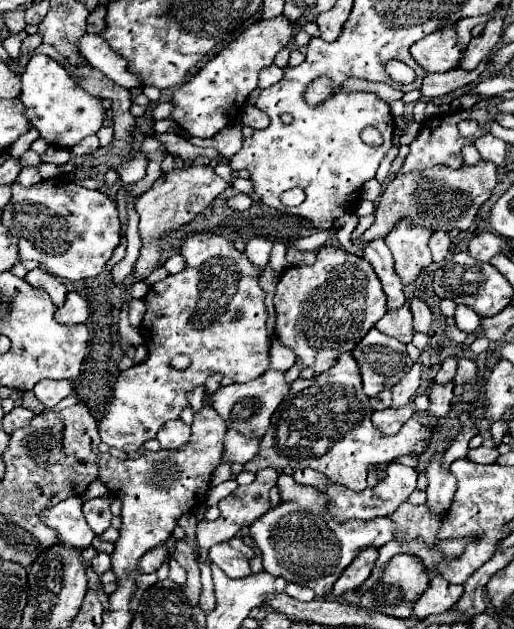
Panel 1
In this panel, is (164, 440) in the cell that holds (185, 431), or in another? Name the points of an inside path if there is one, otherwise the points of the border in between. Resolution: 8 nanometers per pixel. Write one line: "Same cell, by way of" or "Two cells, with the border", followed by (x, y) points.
Same cell, by way of (174, 433)

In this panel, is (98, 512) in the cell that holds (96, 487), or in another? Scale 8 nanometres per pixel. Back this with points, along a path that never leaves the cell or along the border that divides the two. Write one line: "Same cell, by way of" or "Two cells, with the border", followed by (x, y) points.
Two cells, with the border (84, 503), (87, 502), (87, 500), (92, 500), (93, 498), (103, 497)

